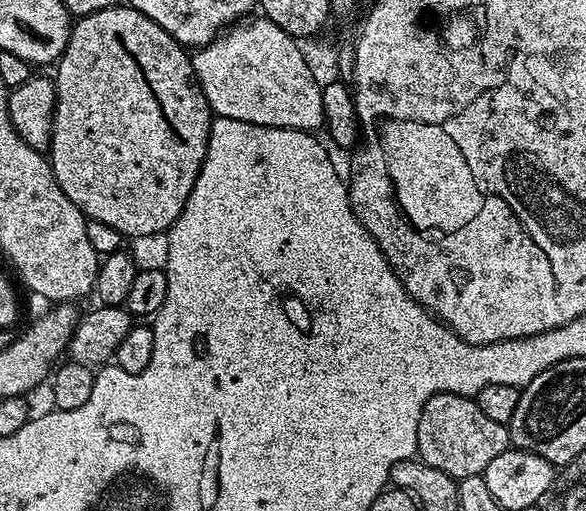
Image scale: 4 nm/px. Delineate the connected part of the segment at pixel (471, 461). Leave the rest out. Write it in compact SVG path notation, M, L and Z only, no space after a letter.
M436 393L427 399L419 415L416 456L426 465L454 479L484 474L487 463L491 463L495 455L510 448L510 445L508 428L495 423L495 419L487 419L472 397L460 397L457 393Z

